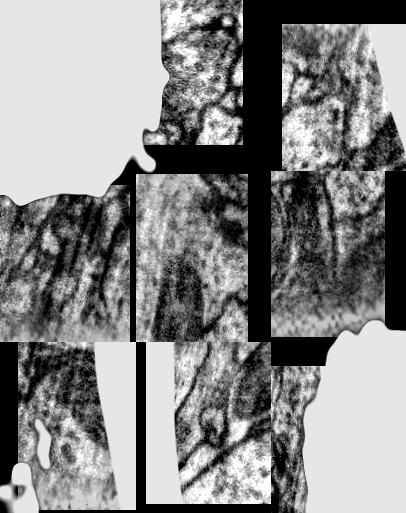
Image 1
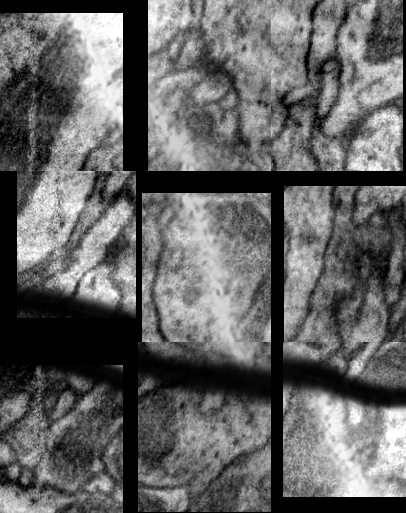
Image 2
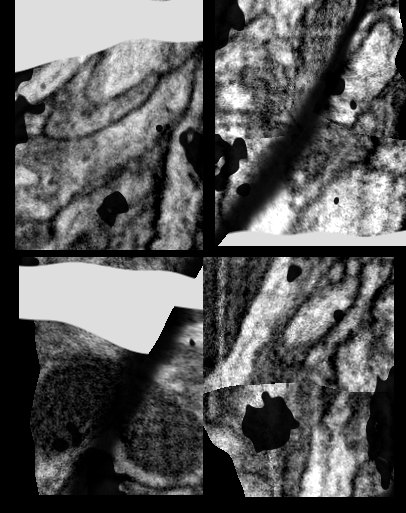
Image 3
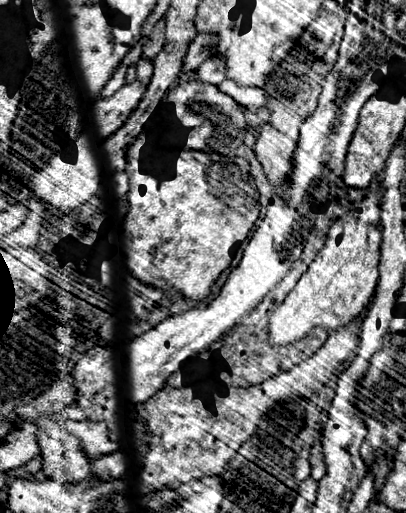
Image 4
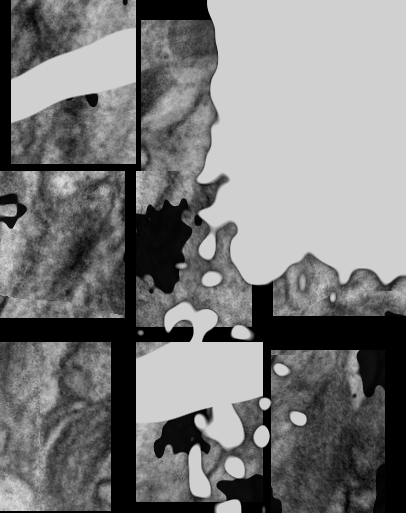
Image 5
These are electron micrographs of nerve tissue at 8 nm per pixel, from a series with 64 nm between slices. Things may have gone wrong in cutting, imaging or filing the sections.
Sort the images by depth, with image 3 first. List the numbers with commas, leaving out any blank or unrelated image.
3, 4, 2, 5, 1

